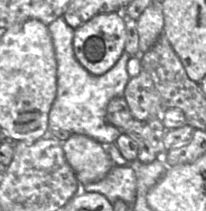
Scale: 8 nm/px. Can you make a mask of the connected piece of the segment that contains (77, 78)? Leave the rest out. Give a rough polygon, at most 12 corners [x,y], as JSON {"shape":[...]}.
{"shape":[[63,17],[47,26],[57,61],[49,131],[100,144],[121,130],[107,105],[130,79],[124,51],[100,76],[75,57],[75,29]]}

